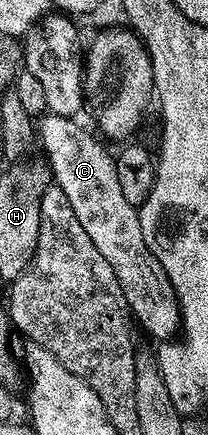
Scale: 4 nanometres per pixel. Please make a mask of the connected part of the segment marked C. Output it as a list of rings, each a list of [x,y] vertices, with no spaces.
[[[47,113],[45,115],[45,117],[43,117],[41,119],[41,122],[37,125],[36,132],[37,132],[39,141],[41,142],[41,140],[42,140],[42,146],[43,146],[45,152],[46,152],[46,155],[44,155],[44,156],[45,156],[45,159],[48,161],[48,165],[50,167],[50,173],[52,175],[53,185],[56,185],[56,186],[60,187],[62,189],[62,191],[64,192],[64,196],[68,196],[68,204],[72,204],[72,212],[76,212],[76,220],[80,220],[80,225],[82,227],[84,227],[84,232],[88,232],[88,240],[92,240],[92,244],[96,244],[96,252],[100,252],[100,256],[104,256],[104,260],[106,261],[107,264],[109,264],[110,274],[112,275],[113,281],[116,283],[116,286],[117,286],[116,281],[118,281],[118,286],[119,286],[120,289],[122,289],[122,294],[123,294],[124,297],[126,297],[126,302],[127,302],[128,305],[130,305],[130,310],[131,310],[132,313],[134,313],[135,320],[138,321],[139,324],[142,325],[143,328],[146,329],[147,332],[150,333],[152,337],[162,338],[162,339],[158,339],[158,340],[173,339],[175,337],[174,333],[176,333],[176,332],[179,333],[179,331],[182,330],[182,313],[180,312],[180,308],[178,307],[178,301],[176,300],[176,296],[174,295],[174,290],[167,283],[166,273],[164,273],[164,271],[162,271],[162,269],[160,268],[160,264],[152,256],[152,252],[148,248],[148,244],[144,244],[144,232],[140,232],[140,220],[138,219],[138,210],[132,204],[128,204],[128,200],[124,200],[124,192],[121,191],[121,189],[120,189],[120,180],[117,179],[117,177],[116,177],[116,164],[114,163],[115,155],[113,153],[106,154],[105,148],[102,147],[101,144],[98,143],[96,139],[92,138],[88,134],[85,134],[85,132],[82,131],[81,128],[77,126],[79,124],[77,121],[71,120],[69,118],[61,118],[60,116],[56,116],[55,114],[52,114],[52,113]]]

